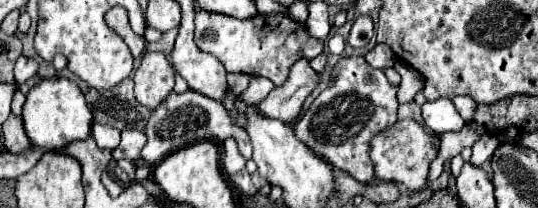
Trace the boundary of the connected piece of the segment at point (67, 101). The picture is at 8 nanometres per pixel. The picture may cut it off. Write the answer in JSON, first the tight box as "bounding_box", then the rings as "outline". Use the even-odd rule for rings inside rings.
{"bounding_box":[23,77,91,149],"outline":[[[63,77],[41,79],[29,93],[23,105],[23,123],[27,137],[35,147],[43,149],[59,149],[65,143],[75,139],[87,139],[91,133],[91,111],[85,103],[85,95],[81,93],[75,81]]]}

